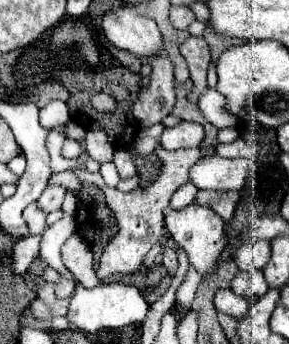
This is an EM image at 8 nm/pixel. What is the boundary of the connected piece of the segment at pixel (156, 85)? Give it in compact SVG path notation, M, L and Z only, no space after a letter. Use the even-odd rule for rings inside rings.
M169 56L151 58L149 64L153 66L151 82L147 88L141 88L135 102L137 120L141 120L143 126L159 124L167 114L171 114L175 104L175 76Z

